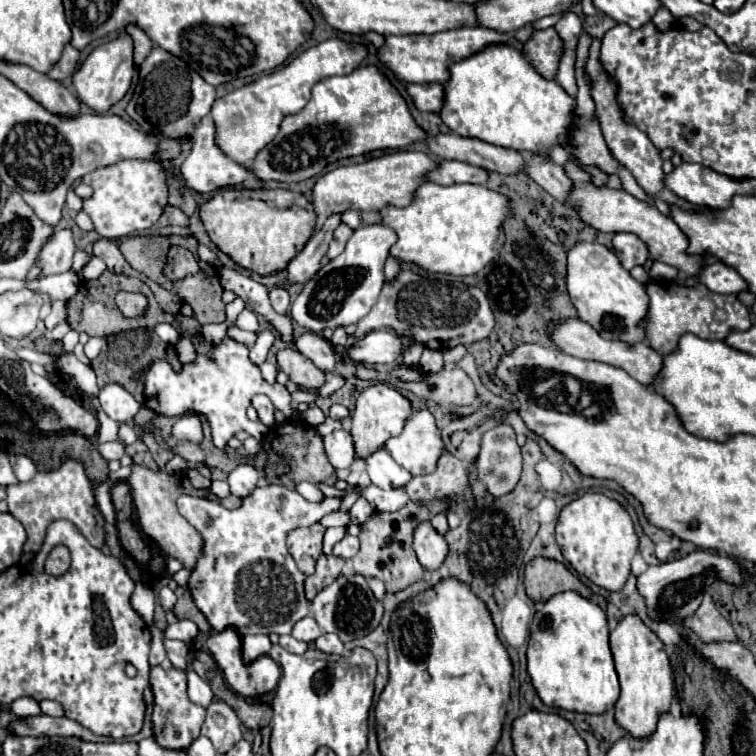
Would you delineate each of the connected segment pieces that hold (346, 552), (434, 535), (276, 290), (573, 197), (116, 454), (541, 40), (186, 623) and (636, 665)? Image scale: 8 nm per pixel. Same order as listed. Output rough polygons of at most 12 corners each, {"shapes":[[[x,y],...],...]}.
{"shapes":[[[344,536],[334,546],[338,558],[352,558],[360,550],[358,536]],[[428,520],[414,532],[414,550],[424,568],[436,570],[448,544]],[[284,286],[270,290],[270,302],[278,314],[290,306],[288,290]],[[574,188],[570,202],[600,232],[632,232],[652,260],[698,276],[688,236],[626,190]],[[104,442],[98,450],[106,460],[120,460],[124,446],[120,442]],[[554,28],[536,30],[524,56],[554,78],[562,40]],[[192,620],[170,624],[166,638],[190,642],[198,634]],[[638,616],[610,632],[622,688],[614,718],[656,730],[674,680],[662,640]]]}

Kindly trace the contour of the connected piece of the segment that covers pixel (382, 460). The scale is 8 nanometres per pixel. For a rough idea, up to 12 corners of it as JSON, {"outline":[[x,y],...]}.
{"outline":[[384,448],[364,458],[372,484],[404,486],[412,474]]}

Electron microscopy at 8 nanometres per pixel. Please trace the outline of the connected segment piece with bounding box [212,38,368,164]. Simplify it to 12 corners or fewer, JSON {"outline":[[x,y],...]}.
{"outline":[[330,38],[212,106],[216,142],[246,164],[314,84],[350,74],[364,42]]}

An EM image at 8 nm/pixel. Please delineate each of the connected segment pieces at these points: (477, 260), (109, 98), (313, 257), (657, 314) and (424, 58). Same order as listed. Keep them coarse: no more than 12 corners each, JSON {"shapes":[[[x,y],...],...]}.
{"shapes":[[[424,182],[388,206],[390,254],[468,276],[504,248],[512,202],[476,184]],[[132,36],[94,48],[72,80],[94,112],[124,98]],[[332,214],[288,264],[288,280],[304,282],[320,270],[342,214]],[[672,280],[646,284],[648,344],[666,356],[696,334],[748,330],[736,294]],[[492,28],[386,36],[398,80],[448,82],[448,68],[516,38]]]}

